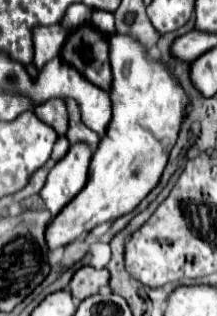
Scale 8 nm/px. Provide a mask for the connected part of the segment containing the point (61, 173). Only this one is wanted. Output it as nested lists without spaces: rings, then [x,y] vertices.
[[[73,145],[69,153],[51,169],[45,187],[41,189],[43,207],[51,217],[59,211],[85,187],[87,171],[91,161],[91,149],[87,145]]]

